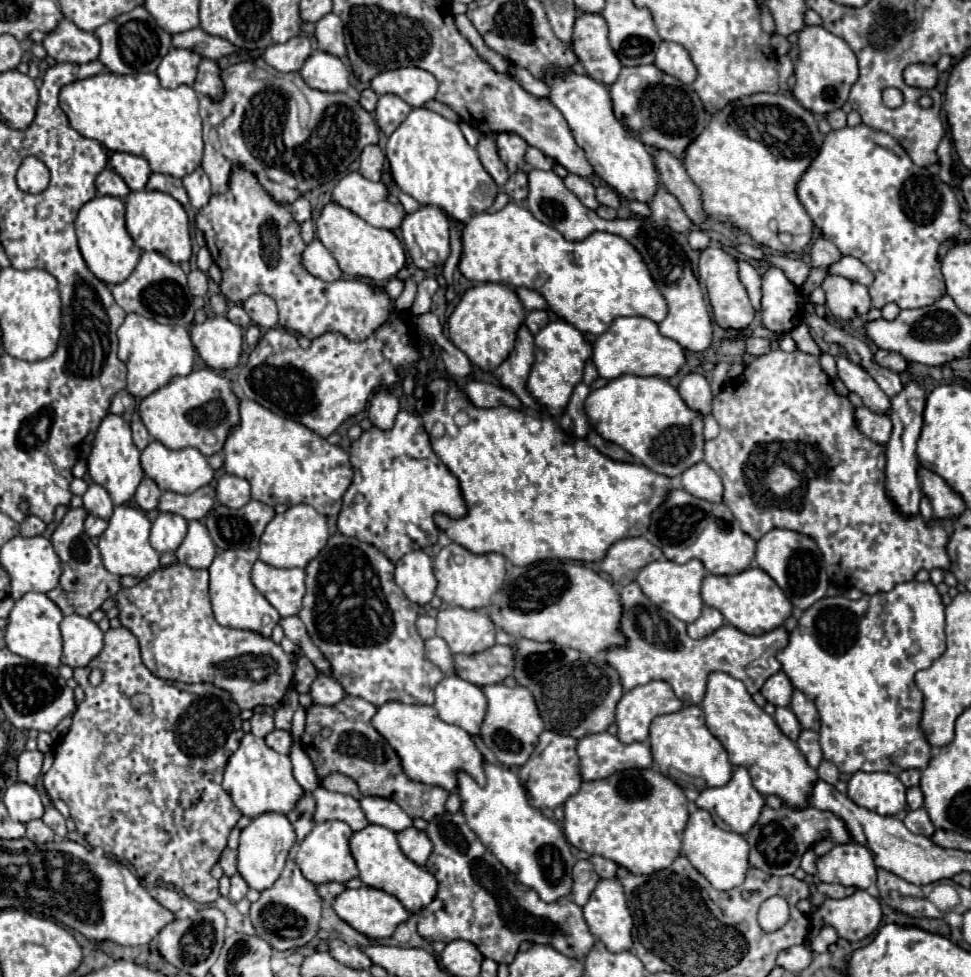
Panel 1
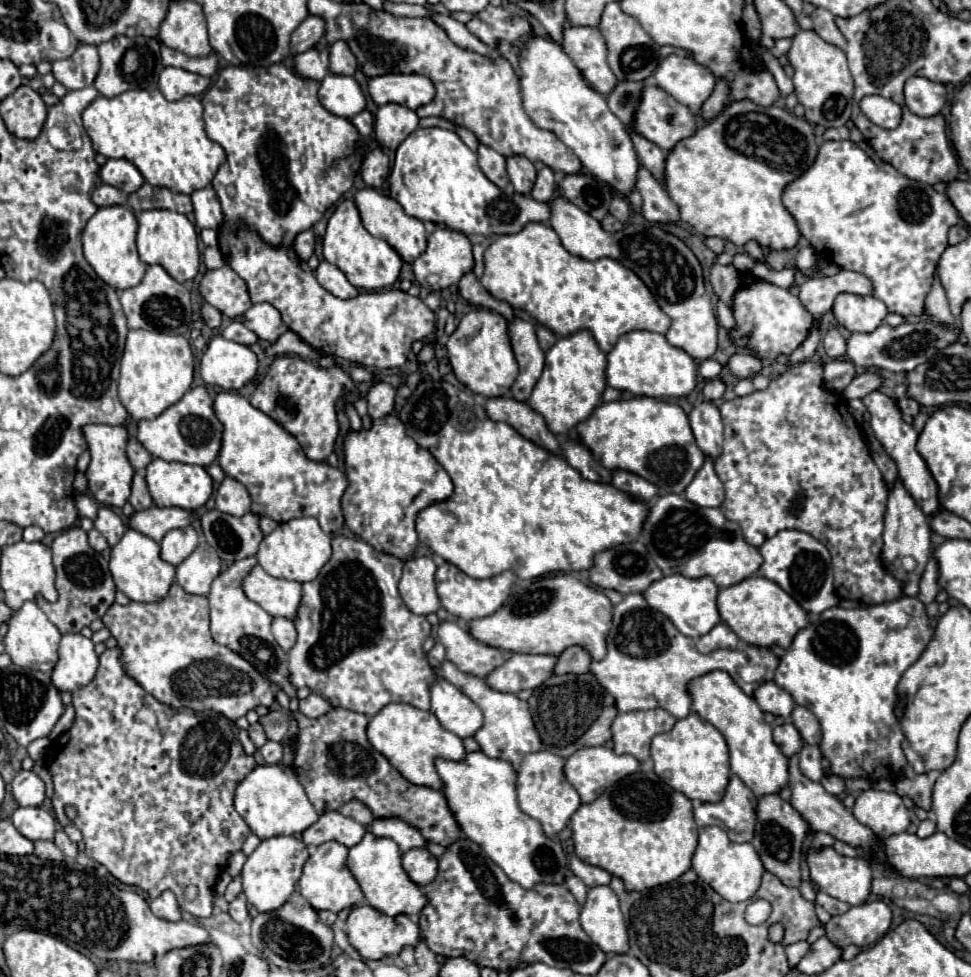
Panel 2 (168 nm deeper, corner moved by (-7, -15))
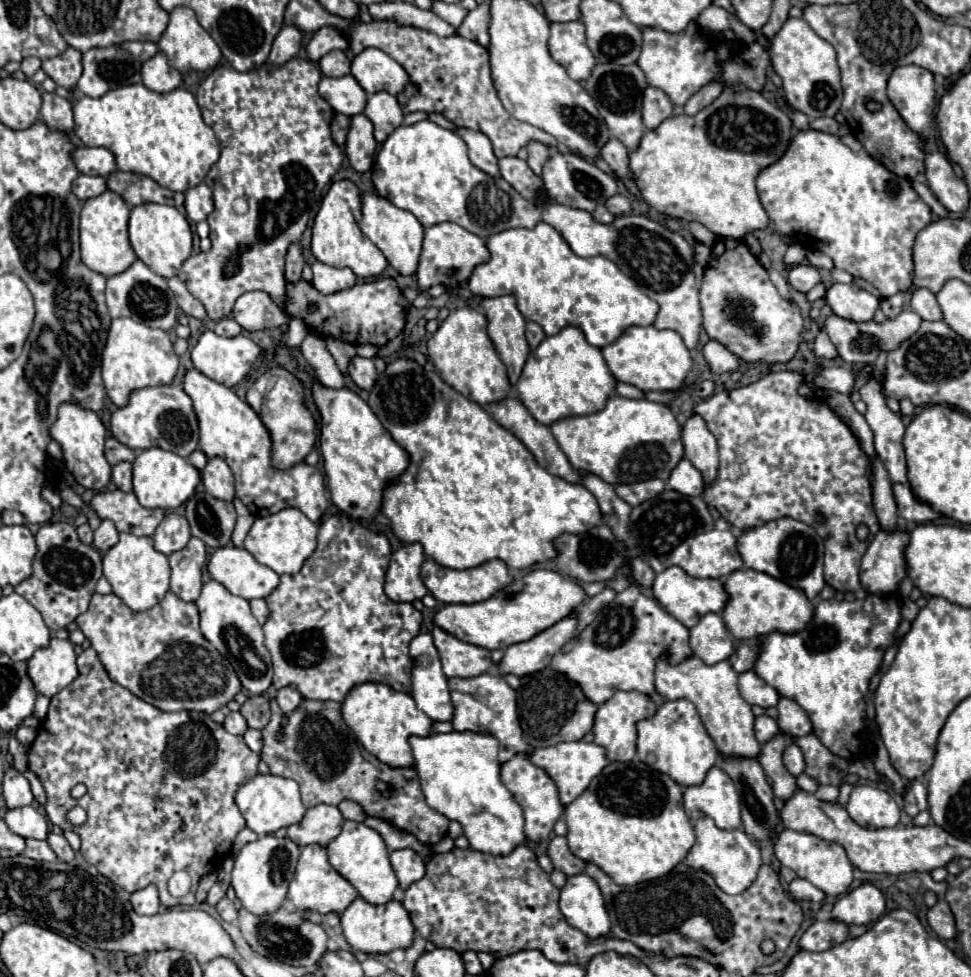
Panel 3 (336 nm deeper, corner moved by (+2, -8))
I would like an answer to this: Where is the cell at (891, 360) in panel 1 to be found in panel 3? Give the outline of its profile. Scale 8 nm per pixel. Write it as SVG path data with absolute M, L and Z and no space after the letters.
M841 366L825 368L817 378L815 384L825 390L835 390L841 394L851 394L855 388L855 374L851 370L845 370Z

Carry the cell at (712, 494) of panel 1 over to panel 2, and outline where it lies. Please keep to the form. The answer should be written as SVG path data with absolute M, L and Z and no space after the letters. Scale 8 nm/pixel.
M709 457L694 475L692 483L686 487L684 497L700 507L720 507L724 499L724 487L714 471L713 460Z

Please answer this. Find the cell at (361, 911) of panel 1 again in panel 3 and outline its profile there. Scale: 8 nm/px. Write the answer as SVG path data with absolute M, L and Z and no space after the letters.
M363 898L353 900L343 912L341 912L341 928L343 934L353 950L367 952L367 954L387 954L397 948L409 948L413 942L413 924L409 918L409 912L403 908L401 902L391 900L381 906L373 906L365 902Z

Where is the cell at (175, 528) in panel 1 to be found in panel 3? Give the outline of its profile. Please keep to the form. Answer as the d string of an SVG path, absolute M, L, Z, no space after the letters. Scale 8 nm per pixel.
M167 512L165 518L161 520L161 524L157 526L155 534L153 534L155 548L165 556L185 548L189 538L191 538L189 524L187 524L185 516L177 514L177 512Z

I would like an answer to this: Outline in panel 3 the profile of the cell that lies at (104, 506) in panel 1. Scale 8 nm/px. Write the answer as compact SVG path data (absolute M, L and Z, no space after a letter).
M103 520L99 524L99 528L95 530L95 540L93 540L93 546L101 552L107 552L113 544L117 544L119 540L119 532L115 528L115 524L111 520Z

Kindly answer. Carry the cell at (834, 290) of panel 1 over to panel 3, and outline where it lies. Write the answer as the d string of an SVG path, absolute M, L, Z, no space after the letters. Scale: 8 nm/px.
M837 282L827 288L825 300L837 316L853 322L873 320L873 314L877 312L881 302L875 294L867 292L857 284L837 284Z

